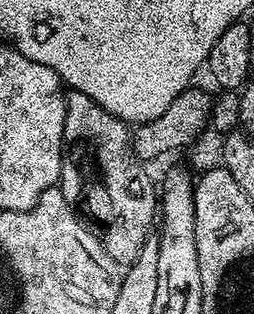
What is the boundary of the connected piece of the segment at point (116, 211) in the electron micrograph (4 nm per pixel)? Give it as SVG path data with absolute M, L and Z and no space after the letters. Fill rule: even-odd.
M70 90L66 94L66 119L64 128L68 131L68 157L62 164L60 189L67 196L83 194L86 197L85 221L102 242L104 252L112 256L119 267L125 268L136 261L144 244L151 241L150 229L156 226L156 211L160 200L156 195L156 186L150 183L148 175L142 171L143 163L132 157L132 130L127 123L114 118L104 108L97 106L84 92Z

